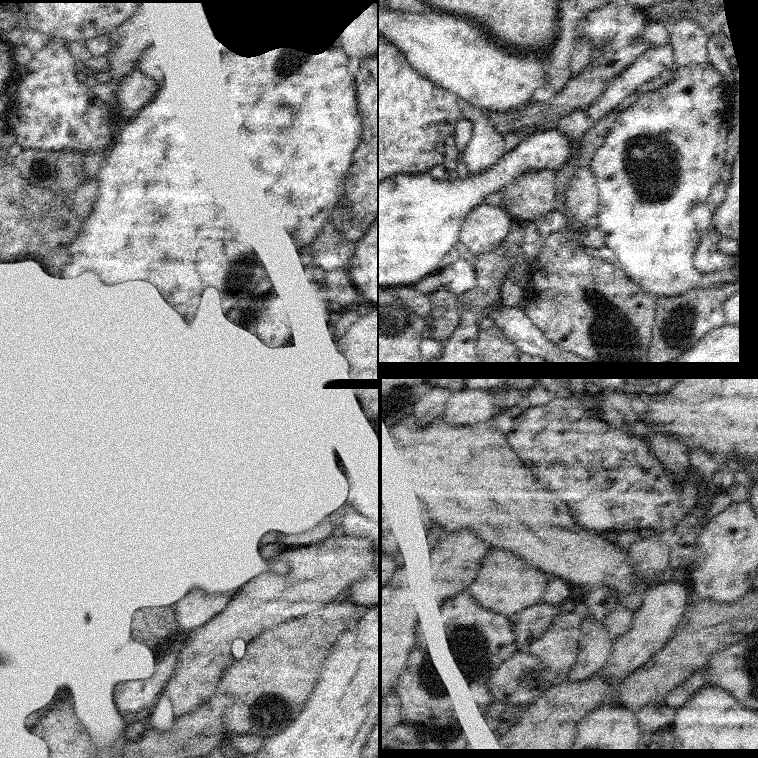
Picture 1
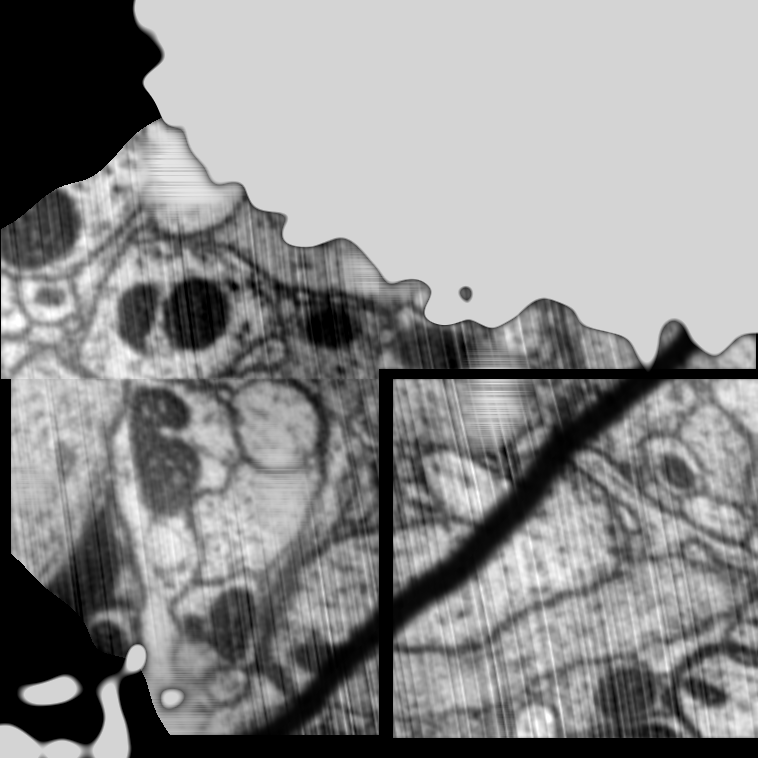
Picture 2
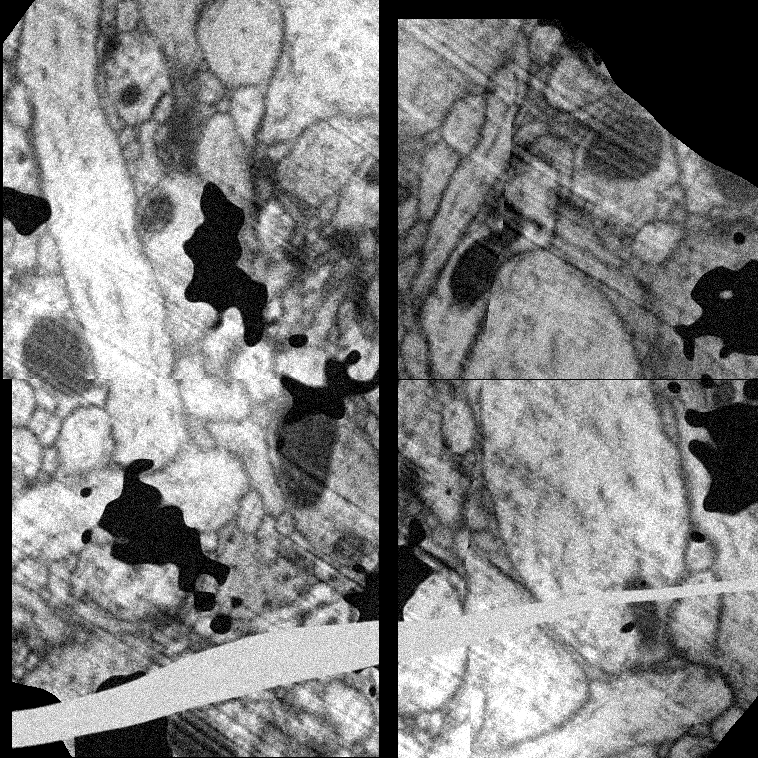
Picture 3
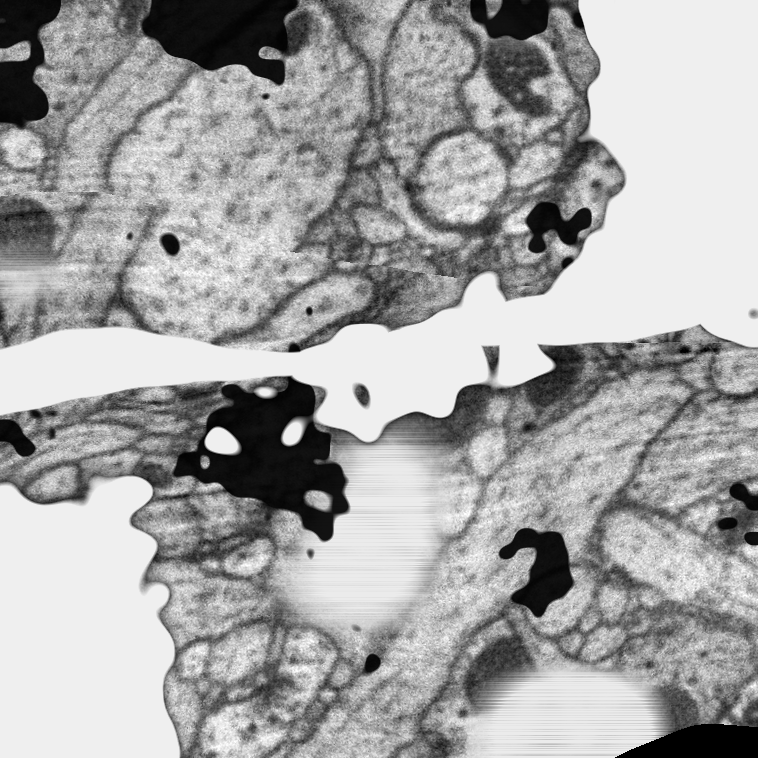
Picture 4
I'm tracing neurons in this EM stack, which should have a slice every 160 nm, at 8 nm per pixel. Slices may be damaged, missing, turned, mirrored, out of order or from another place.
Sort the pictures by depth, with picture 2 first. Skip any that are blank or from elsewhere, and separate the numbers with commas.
2, 4, 3, 1

